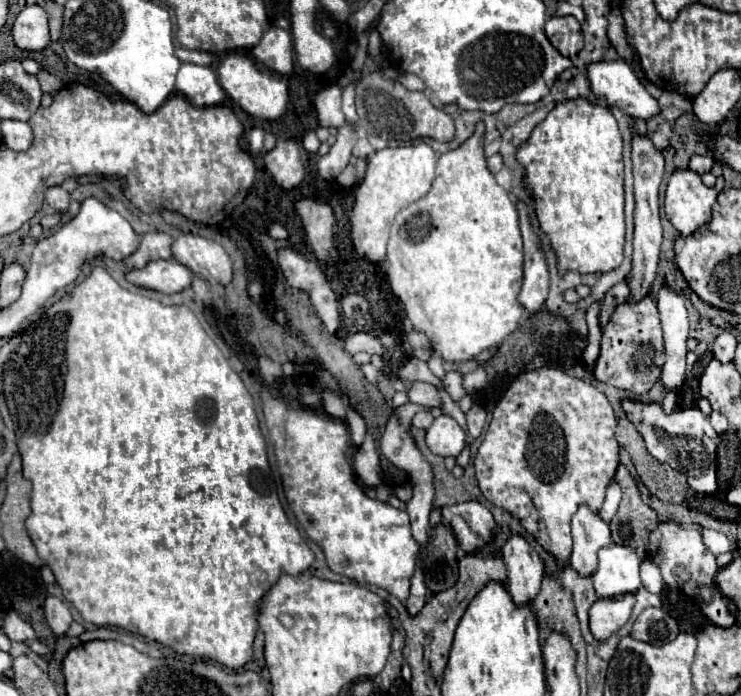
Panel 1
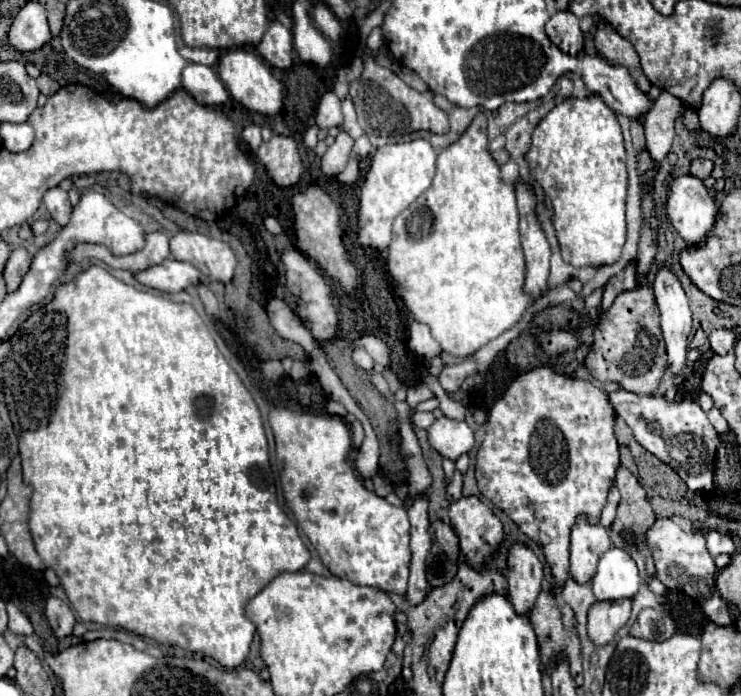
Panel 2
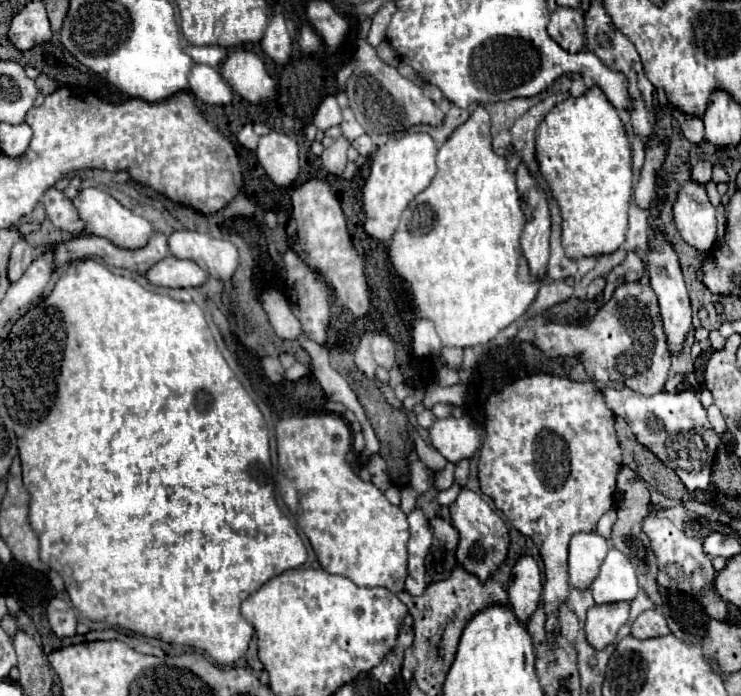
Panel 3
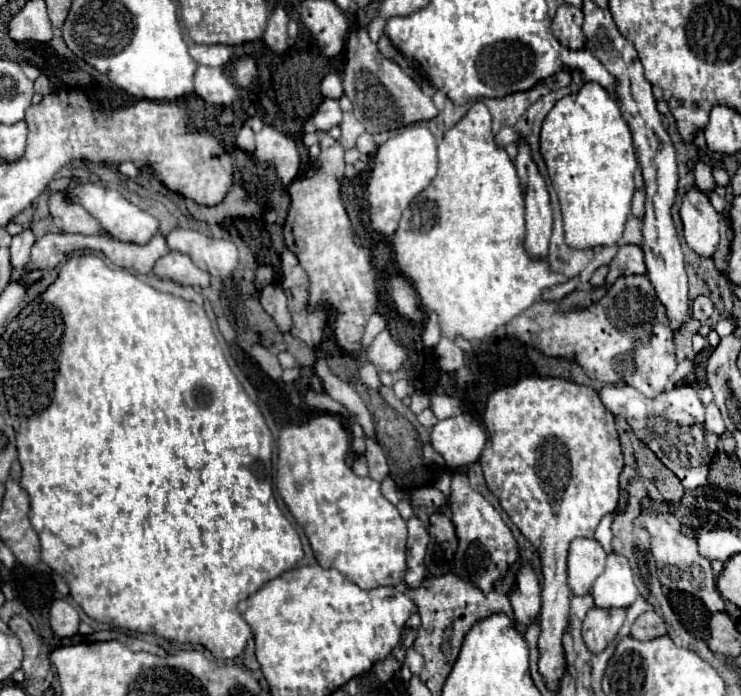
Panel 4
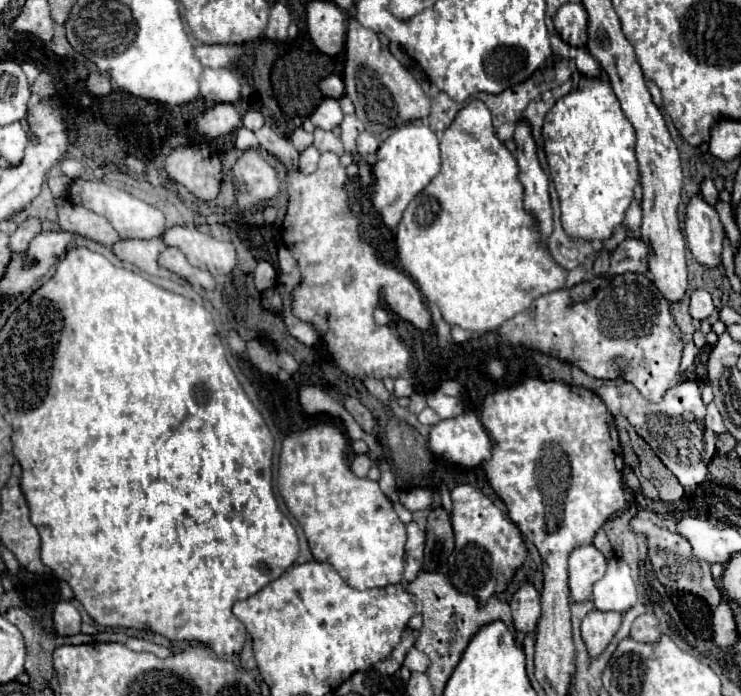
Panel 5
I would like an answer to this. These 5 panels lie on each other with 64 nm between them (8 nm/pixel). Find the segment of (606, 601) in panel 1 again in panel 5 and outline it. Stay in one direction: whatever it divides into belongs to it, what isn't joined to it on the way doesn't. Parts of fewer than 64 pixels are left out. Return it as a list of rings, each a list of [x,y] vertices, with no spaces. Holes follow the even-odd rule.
[[[592,610],[582,620],[582,640],[592,658],[600,656],[608,648],[608,644],[612,642],[614,634],[620,628],[620,622],[622,622],[620,612],[600,612],[600,610]]]

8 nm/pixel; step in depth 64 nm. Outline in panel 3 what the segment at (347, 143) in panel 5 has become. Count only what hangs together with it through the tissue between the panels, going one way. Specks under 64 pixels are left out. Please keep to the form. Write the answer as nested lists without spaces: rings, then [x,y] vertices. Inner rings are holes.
[[[344,108],[344,120],[342,120],[340,128],[342,128],[344,138],[346,138],[350,144],[352,144],[358,136],[362,136],[362,134],[364,134],[364,128],[358,124],[358,120],[356,120],[356,118],[354,118],[354,114],[350,112],[350,108]]]

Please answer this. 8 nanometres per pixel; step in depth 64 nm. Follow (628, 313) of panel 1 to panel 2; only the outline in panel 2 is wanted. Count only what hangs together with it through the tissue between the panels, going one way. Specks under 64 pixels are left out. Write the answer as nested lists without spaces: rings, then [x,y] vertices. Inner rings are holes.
[[[644,278],[634,290],[620,292],[614,304],[598,316],[586,368],[600,382],[618,382],[636,394],[654,394],[662,380],[662,330],[654,292]]]

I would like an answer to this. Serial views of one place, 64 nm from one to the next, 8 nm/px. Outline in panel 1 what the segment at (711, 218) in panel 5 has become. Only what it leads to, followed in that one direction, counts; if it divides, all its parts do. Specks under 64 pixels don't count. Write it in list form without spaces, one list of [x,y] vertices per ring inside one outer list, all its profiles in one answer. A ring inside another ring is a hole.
[[[676,170],[666,190],[666,216],[682,236],[692,236],[712,218],[718,192],[702,184],[692,170]]]

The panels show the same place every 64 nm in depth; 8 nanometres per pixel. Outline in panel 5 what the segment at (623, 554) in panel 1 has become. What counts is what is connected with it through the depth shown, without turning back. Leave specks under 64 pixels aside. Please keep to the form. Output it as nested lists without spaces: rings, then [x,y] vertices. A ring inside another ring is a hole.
[[[612,558],[608,560],[608,570],[604,574],[604,578],[600,578],[594,584],[594,592],[592,592],[592,602],[596,606],[596,610],[600,612],[628,612],[628,608],[632,608],[638,602],[638,592],[636,592],[636,584],[630,576],[630,568],[628,564],[624,564],[624,560]]]

